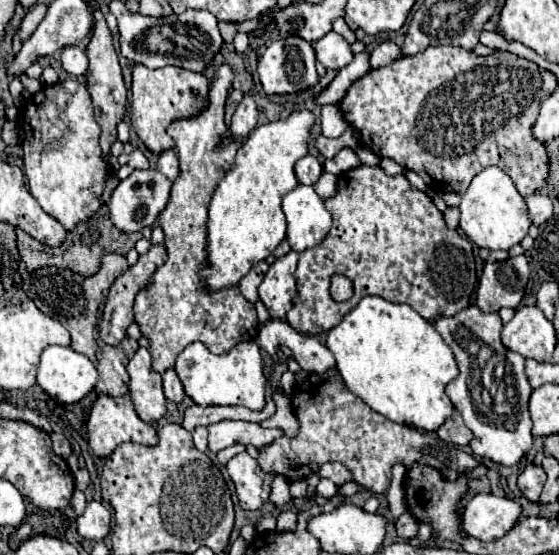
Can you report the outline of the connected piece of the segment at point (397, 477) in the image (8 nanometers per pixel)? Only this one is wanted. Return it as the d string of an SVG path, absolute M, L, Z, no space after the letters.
M393 466L391 488L389 488L389 492L385 494L393 518L399 518L401 514L407 512L407 506L405 506L405 492L403 492L403 478L405 478L405 466Z

